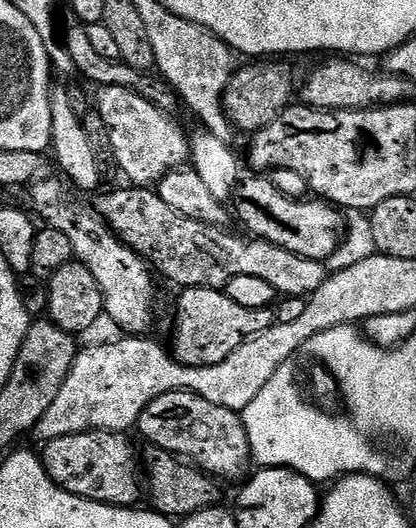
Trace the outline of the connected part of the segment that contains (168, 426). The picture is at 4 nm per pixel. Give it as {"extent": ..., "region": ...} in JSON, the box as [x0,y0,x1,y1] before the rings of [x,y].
{"extent":[136,393,252,482],"region":[[[169,393],[152,399],[152,403],[144,407],[136,429],[147,437],[145,440],[149,444],[175,453],[176,456],[193,463],[202,472],[223,482],[241,482],[251,472],[252,442],[241,416],[228,407],[216,407],[216,403],[200,399],[200,395]]]}

